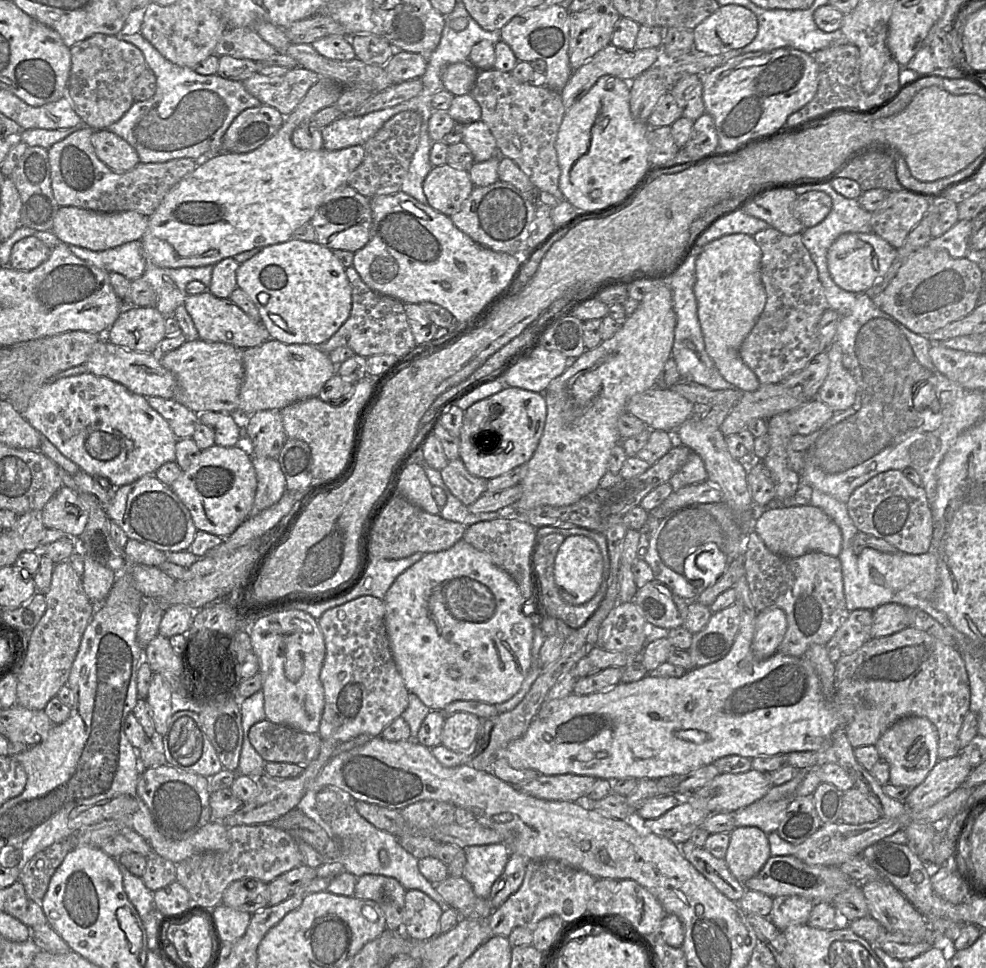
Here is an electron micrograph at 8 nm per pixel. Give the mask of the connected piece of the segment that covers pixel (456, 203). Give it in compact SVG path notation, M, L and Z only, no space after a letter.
M448 163L432 167L423 182L427 204L449 217L461 209L473 188L468 169Z

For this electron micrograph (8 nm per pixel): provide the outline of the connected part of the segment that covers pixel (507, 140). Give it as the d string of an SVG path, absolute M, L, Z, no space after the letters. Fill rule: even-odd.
M491 68L479 70L470 95L481 107L481 121L494 136L498 155L513 160L538 191L550 193L558 202L565 200L559 188L560 168L555 150L558 129L566 110L559 91L520 83L510 72Z

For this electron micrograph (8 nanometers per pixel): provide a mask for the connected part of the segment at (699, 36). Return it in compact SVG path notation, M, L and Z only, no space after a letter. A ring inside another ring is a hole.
M729 4L701 22L694 30L694 50L718 55L750 44L758 33L758 20L749 9Z

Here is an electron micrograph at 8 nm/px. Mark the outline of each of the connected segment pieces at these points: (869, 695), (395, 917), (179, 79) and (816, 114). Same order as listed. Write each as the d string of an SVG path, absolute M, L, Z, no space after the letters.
M907 627L889 636L872 638L851 654L842 655L835 663L835 688L838 703L853 703L855 714L845 727L853 748L875 745L880 736L896 721L908 716L927 718L938 732L938 757L948 759L960 751L958 735L970 710L969 678L960 652L929 635Z
M363 875L355 884L354 897L375 902L383 911L386 929L401 931L407 890L394 878Z
M142 34L115 35L119 40L138 47L148 67L156 76L156 93L148 100L134 102L130 109L107 130L127 141L137 152L141 163L164 163L174 159L191 158L198 163L204 157L222 153L222 139L234 119L248 108L259 107L262 103L247 92L242 81L233 81L214 75L201 75L194 69L180 67L164 58Z
M851 44L831 45L825 49L811 54L818 66L818 87L813 99L801 109L792 113L786 123L783 132L795 133L802 131L837 111L870 112L887 104L899 82L899 73L902 67L894 58L891 58L884 66L882 78L876 90L867 94L860 84L859 49Z

